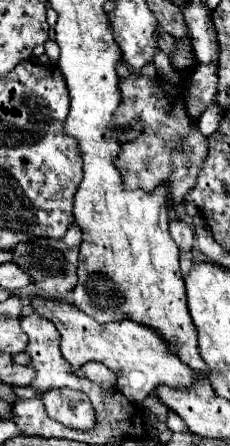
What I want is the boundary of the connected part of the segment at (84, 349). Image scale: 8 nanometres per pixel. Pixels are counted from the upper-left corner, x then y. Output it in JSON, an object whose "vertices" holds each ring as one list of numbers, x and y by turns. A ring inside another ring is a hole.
{"vertices":[[38,296,34,308,38,310,38,314,56,324,62,336,62,354,74,366,74,370,86,362,104,364,116,374,116,388,134,404,142,404,144,398,152,396,160,384,170,388,190,388,200,380,200,374,184,364,154,328,136,324,134,320,98,324,74,304,50,296]]}

